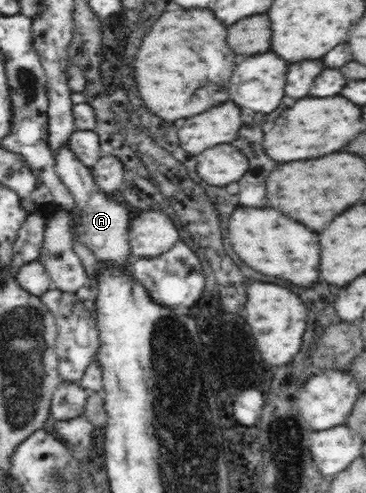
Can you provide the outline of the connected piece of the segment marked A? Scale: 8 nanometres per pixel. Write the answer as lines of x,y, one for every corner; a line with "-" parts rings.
67,143
62,145
56,153
56,173
69,192
75,198
75,207
81,212
79,227
81,229
82,242
94,253
98,262
116,267
128,267
133,262
133,255
129,247
128,229
131,215
129,207
123,203
117,203
117,196
107,195
97,187
92,177
91,169
85,166

